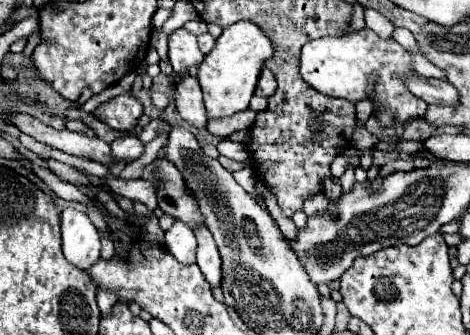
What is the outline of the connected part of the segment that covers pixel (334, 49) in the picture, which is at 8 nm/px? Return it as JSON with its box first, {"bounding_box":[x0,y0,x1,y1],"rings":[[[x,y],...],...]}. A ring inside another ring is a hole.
{"bounding_box":[300,27,428,125],"rings":[[[366,27],[362,31],[354,31],[344,37],[320,37],[306,43],[300,55],[300,75],[314,91],[330,97],[342,97],[354,103],[360,99],[370,99],[372,103],[380,101],[384,105],[382,111],[376,109],[374,105],[374,113],[378,115],[378,121],[382,125],[394,125],[394,123],[404,125],[412,117],[424,115],[428,107],[418,97],[412,97],[412,93],[408,93],[402,81],[404,73],[414,71],[410,61],[412,59],[402,45],[398,45],[394,39],[380,39],[372,29]],[[370,73],[378,75],[374,81],[372,97],[366,95]]]}

